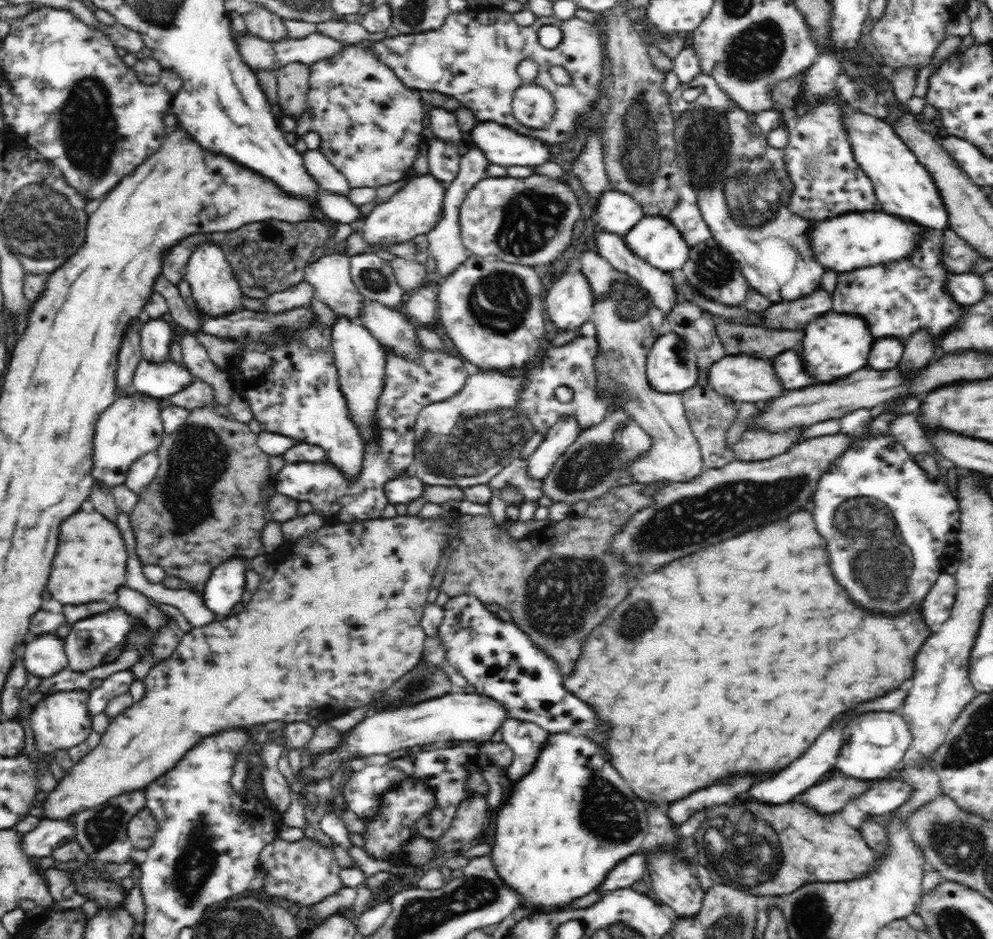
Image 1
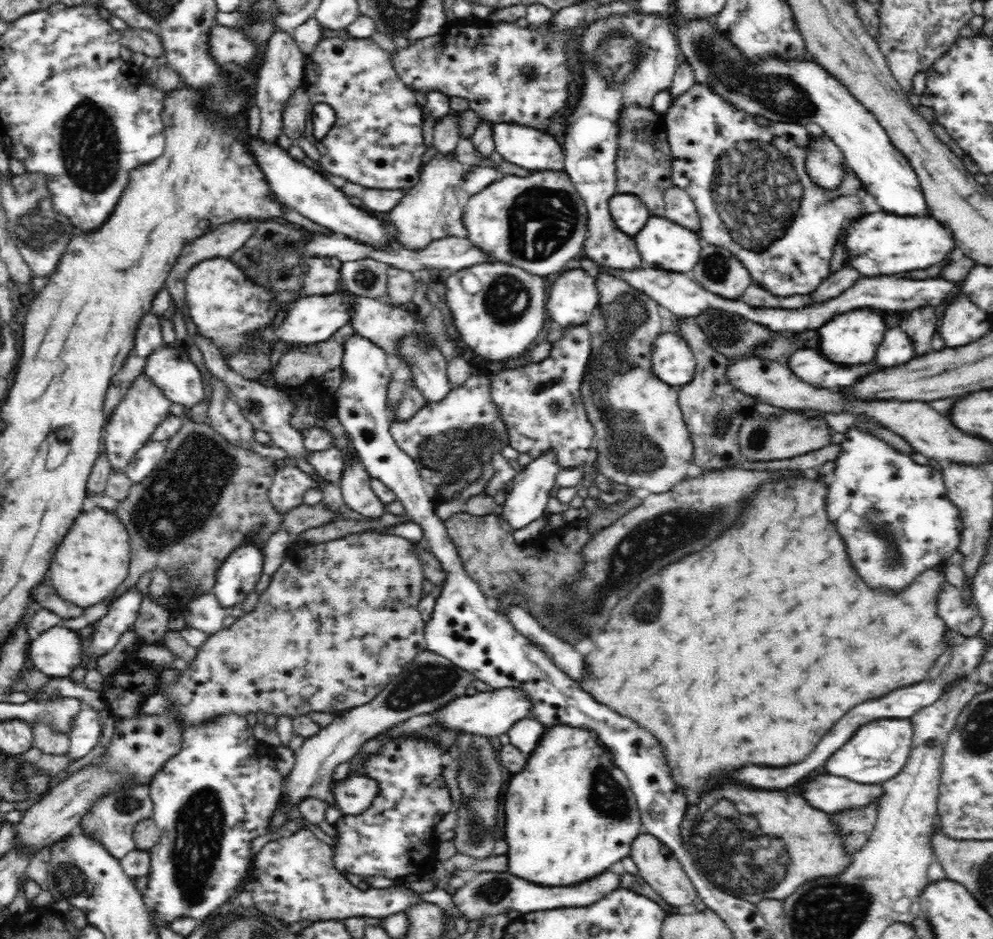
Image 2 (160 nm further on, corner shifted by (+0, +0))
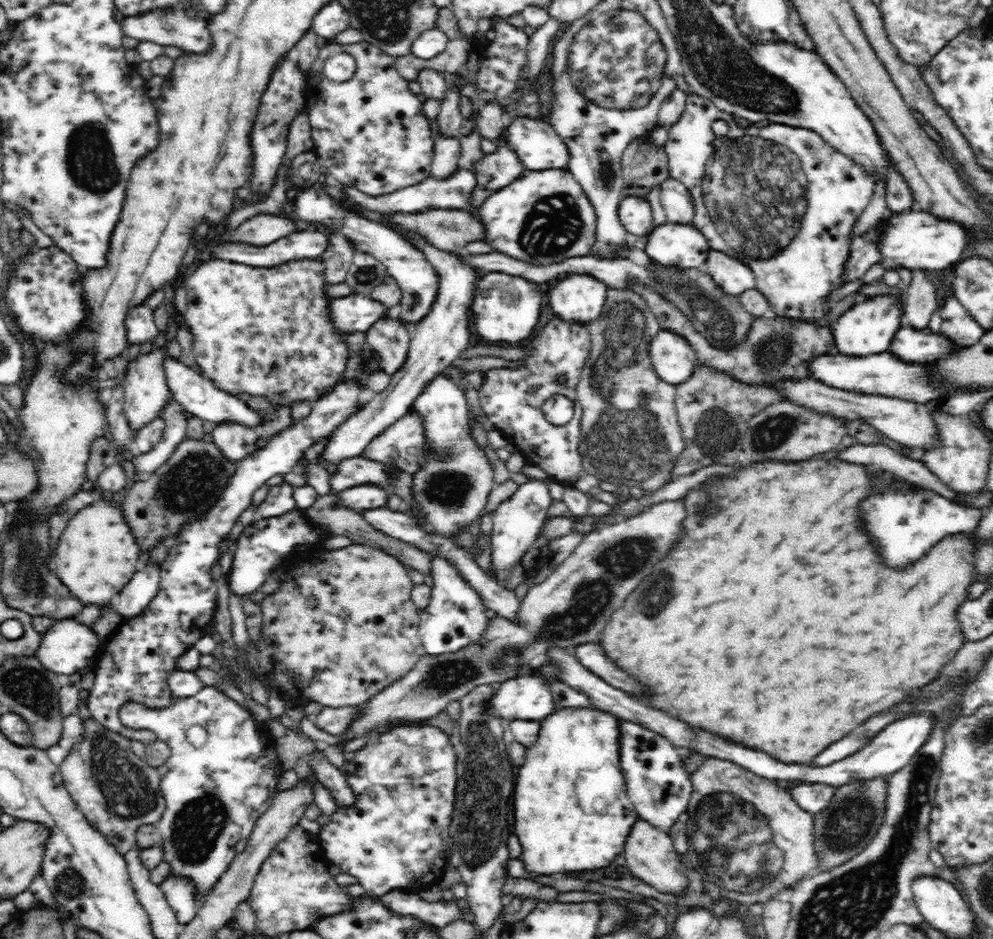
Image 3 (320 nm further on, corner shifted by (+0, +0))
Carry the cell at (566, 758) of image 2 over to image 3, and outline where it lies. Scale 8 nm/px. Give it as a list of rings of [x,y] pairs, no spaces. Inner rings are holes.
[[[592,707],[591,709],[558,709],[540,721],[536,742],[529,746],[525,752],[526,762],[520,766],[516,788],[512,792],[513,796],[511,799],[514,802],[513,816],[514,828],[516,828],[514,832],[520,838],[520,844],[524,848],[520,860],[530,873],[536,872],[536,875],[538,875],[552,874],[552,872],[576,872],[576,870],[604,868],[604,866],[608,866],[612,862],[612,858],[616,854],[620,854],[624,850],[624,842],[626,842],[626,838],[628,838],[628,834],[630,834],[630,830],[632,830],[639,816],[630,800],[618,800],[620,794],[624,794],[627,790],[624,773],[620,768],[620,747],[617,744],[617,735],[620,734],[620,729],[617,728],[618,720],[617,716]]]

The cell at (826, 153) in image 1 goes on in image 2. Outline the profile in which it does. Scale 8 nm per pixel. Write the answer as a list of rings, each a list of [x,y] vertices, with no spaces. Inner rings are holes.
[[[808,135],[810,135],[810,148],[806,158],[808,178],[828,191],[838,188],[846,173],[844,153],[832,139]]]

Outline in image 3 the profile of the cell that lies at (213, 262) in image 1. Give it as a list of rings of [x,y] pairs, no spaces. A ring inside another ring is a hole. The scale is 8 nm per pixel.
[[[322,257],[302,260],[291,260],[290,262],[275,267],[253,267],[238,262],[227,260],[208,260],[202,263],[194,273],[183,283],[187,287],[187,304],[185,312],[185,324],[190,329],[193,338],[193,351],[196,363],[202,368],[203,378],[211,381],[216,388],[234,397],[239,395],[250,395],[250,397],[266,397],[274,407],[291,407],[296,402],[310,401],[315,403],[327,392],[328,388],[338,384],[346,370],[350,360],[350,349],[346,345],[347,333],[338,333],[332,328],[332,321],[328,318],[328,300],[324,286],[324,270],[326,265]]]

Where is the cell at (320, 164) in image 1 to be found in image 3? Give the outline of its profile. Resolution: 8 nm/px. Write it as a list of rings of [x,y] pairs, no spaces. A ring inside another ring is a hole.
[[[466,169],[456,170],[451,177],[436,180],[434,177],[428,177],[415,184],[407,186],[392,192],[392,194],[382,194],[382,196],[370,196],[360,192],[353,186],[341,186],[344,194],[352,202],[358,203],[360,206],[373,210],[379,216],[383,213],[422,213],[432,209],[463,209],[469,204],[472,196],[473,188],[476,186],[476,175],[472,171]]]

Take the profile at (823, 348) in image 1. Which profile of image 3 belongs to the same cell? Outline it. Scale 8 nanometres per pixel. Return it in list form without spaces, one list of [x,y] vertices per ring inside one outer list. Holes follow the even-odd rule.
[[[878,295],[853,304],[831,325],[833,344],[838,354],[867,357],[888,350],[894,332],[903,324],[902,303],[898,295]]]

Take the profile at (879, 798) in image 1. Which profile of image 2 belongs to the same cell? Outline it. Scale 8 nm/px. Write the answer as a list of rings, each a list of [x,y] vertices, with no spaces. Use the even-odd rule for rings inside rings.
[[[816,774],[800,784],[806,802],[832,815],[841,810],[858,808],[879,801],[883,788],[880,783],[864,785],[831,774]]]

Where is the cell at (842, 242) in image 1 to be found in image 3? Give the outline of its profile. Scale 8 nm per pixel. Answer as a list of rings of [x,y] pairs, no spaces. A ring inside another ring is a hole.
[[[920,210],[894,213],[882,218],[876,225],[876,238],[873,239],[880,252],[880,262],[885,270],[908,268],[913,271],[943,271],[954,266],[963,258],[968,246],[968,233],[956,221],[935,217]]]

